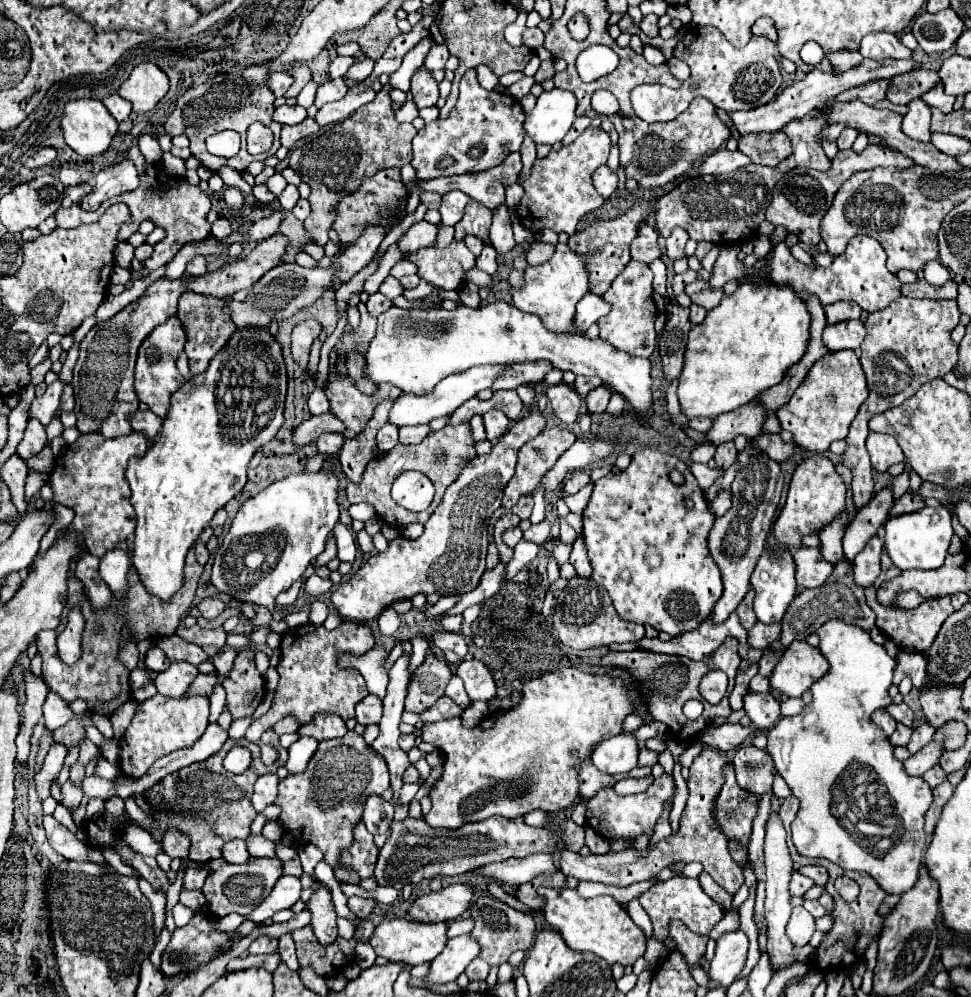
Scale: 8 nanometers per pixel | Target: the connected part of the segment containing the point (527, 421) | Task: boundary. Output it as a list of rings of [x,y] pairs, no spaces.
[[[534,408],[530,414],[526,414],[524,418],[520,418],[518,422],[512,424],[512,428],[498,440],[498,444],[494,444],[490,454],[474,456],[460,470],[456,484],[450,484],[446,488],[442,502],[438,504],[438,508],[426,522],[424,534],[418,540],[404,540],[402,536],[398,536],[396,540],[392,540],[388,544],[388,548],[384,552],[370,556],[368,562],[362,564],[362,568],[350,580],[346,580],[344,584],[340,584],[340,588],[334,590],[332,604],[336,606],[340,616],[346,620],[352,620],[352,622],[368,622],[368,620],[374,620],[376,616],[380,616],[396,600],[410,600],[416,594],[434,594],[434,592],[440,596],[462,596],[462,594],[474,590],[478,586],[482,574],[486,572],[486,546],[488,546],[486,528],[488,528],[490,516],[502,502],[502,492],[504,492],[506,484],[510,482],[510,478],[514,474],[518,450],[528,440],[538,436],[544,430],[544,426],[546,426],[546,418],[538,412],[538,408]]]

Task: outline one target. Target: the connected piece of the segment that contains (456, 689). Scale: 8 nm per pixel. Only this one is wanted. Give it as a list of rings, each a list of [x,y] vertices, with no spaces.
[[[452,676],[452,680],[448,682],[446,696],[454,698],[454,702],[458,702],[460,706],[470,706],[472,704],[470,698],[468,698],[468,694],[466,694],[466,690],[464,690],[464,686],[462,686],[462,680],[458,676]]]

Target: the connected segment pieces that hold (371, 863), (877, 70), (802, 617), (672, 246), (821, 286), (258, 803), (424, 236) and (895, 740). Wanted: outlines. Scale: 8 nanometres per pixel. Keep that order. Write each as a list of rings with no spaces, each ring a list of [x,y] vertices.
[[[360,822],[354,830],[354,844],[348,852],[342,852],[342,860],[354,868],[362,878],[368,878],[374,872],[378,860],[378,848],[372,842],[372,834],[366,832],[364,824]]]
[[[864,60],[858,68],[852,68],[848,72],[842,74],[826,74],[820,70],[812,70],[808,72],[802,80],[798,80],[798,84],[788,86],[778,98],[774,98],[770,104],[754,108],[754,110],[746,110],[746,112],[730,112],[730,118],[734,122],[734,126],[740,130],[740,134],[762,134],[762,132],[778,132],[782,130],[784,124],[788,124],[790,120],[802,118],[808,112],[812,112],[812,108],[820,106],[824,100],[838,96],[842,90],[848,90],[852,86],[870,82],[870,80],[880,80],[880,78],[892,78],[904,72],[910,72],[914,68],[914,60]]]
[[[840,560],[840,562],[834,566],[834,572],[830,574],[830,578],[828,578],[820,588],[816,588],[816,590],[806,590],[806,592],[798,594],[798,596],[790,602],[790,606],[788,606],[788,610],[786,610],[782,622],[780,622],[780,624],[782,624],[782,634],[780,634],[780,644],[782,644],[782,648],[780,648],[780,650],[764,650],[764,654],[762,654],[760,662],[758,662],[758,674],[768,678],[770,672],[772,672],[772,668],[778,664],[782,652],[784,652],[794,640],[804,640],[808,634],[816,632],[816,628],[820,628],[820,624],[824,624],[824,622],[830,620],[830,618],[838,618],[838,620],[842,620],[842,622],[846,622],[846,624],[860,626],[860,628],[866,630],[866,632],[870,632],[870,630],[874,628],[874,612],[868,608],[868,604],[866,604],[866,600],[864,600],[864,590],[862,590],[860,586],[856,586],[854,580],[852,580],[852,564],[848,564],[848,562],[844,562],[844,560]]]
[[[674,228],[672,234],[666,238],[666,256],[670,260],[686,258],[686,252],[684,252],[686,242],[688,242],[688,232],[684,228]]]
[[[854,236],[848,242],[844,254],[840,254],[828,268],[810,268],[798,262],[788,252],[788,246],[784,242],[780,242],[774,248],[774,252],[770,252],[766,258],[770,264],[770,278],[776,284],[788,284],[798,294],[802,292],[816,294],[822,304],[832,304],[836,300],[850,300],[858,302],[866,312],[876,312],[886,308],[892,300],[900,296],[902,282],[898,280],[896,274],[888,272],[884,248],[880,246],[878,240],[872,240],[870,236]]]
[[[266,774],[256,780],[254,794],[252,794],[252,806],[256,808],[256,812],[262,812],[268,804],[272,804],[276,800],[278,782],[280,782],[280,778],[276,774]]]
[[[416,222],[412,224],[404,234],[402,238],[396,242],[400,252],[402,252],[402,258],[406,260],[406,254],[408,252],[416,252],[416,248],[424,248],[424,246],[434,246],[436,242],[436,226],[428,224],[428,222]]]
[[[898,724],[896,732],[890,736],[890,742],[892,742],[894,746],[906,746],[908,740],[910,740],[910,734],[912,734],[912,728],[908,728],[908,726],[904,726],[904,724]]]

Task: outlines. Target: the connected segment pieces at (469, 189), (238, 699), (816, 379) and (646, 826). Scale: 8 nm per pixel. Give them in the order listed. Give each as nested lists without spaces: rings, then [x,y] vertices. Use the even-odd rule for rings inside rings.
[[[512,152],[502,164],[488,172],[470,172],[462,176],[450,176],[450,178],[434,178],[428,182],[420,182],[422,190],[446,194],[452,190],[460,190],[468,194],[472,200],[484,204],[486,208],[496,208],[504,202],[506,186],[514,184],[518,180],[518,174],[522,170],[520,152]]]
[[[244,648],[238,652],[234,666],[232,666],[228,678],[224,680],[224,688],[228,694],[226,704],[228,704],[234,720],[250,716],[256,710],[256,706],[262,702],[264,680],[260,676],[260,672],[256,670],[252,648]]]
[[[854,350],[828,352],[812,366],[806,380],[796,388],[790,402],[784,404],[784,408],[776,410],[776,416],[782,430],[788,430],[792,434],[792,442],[796,442],[796,446],[822,454],[834,440],[846,438],[850,422],[854,420],[858,408],[866,398],[866,378]]]
[[[662,774],[660,778],[654,778],[652,786],[646,792],[632,794],[632,796],[618,796],[612,788],[604,788],[592,798],[580,798],[580,802],[586,804],[586,818],[588,824],[606,840],[634,840],[642,834],[652,834],[658,818],[664,812],[664,804],[676,796],[676,784],[670,774]]]

